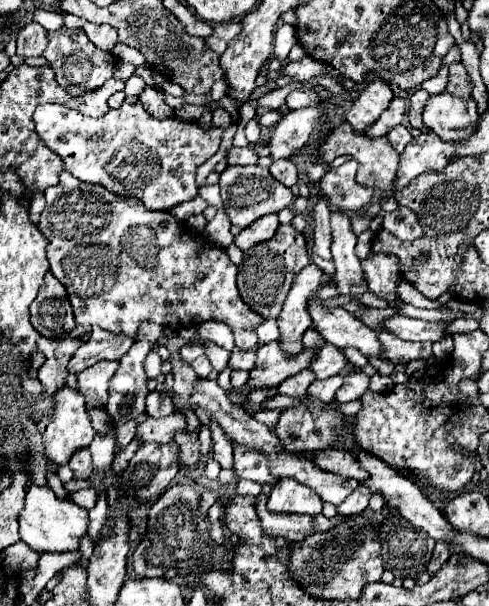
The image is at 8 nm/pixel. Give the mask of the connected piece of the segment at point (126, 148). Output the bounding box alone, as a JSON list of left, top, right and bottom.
[34,96,222,212]

